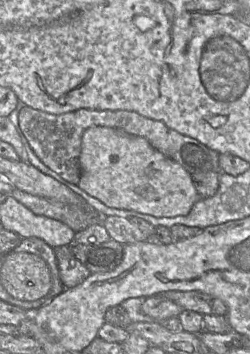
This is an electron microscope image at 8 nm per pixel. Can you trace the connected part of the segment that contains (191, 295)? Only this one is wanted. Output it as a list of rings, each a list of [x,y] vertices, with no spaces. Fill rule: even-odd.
[[[166,291],[161,294],[163,297],[173,301],[177,305],[181,306],[184,310],[191,310],[200,313],[201,315],[224,315],[227,314],[226,304],[219,298],[203,293],[200,291]]]

